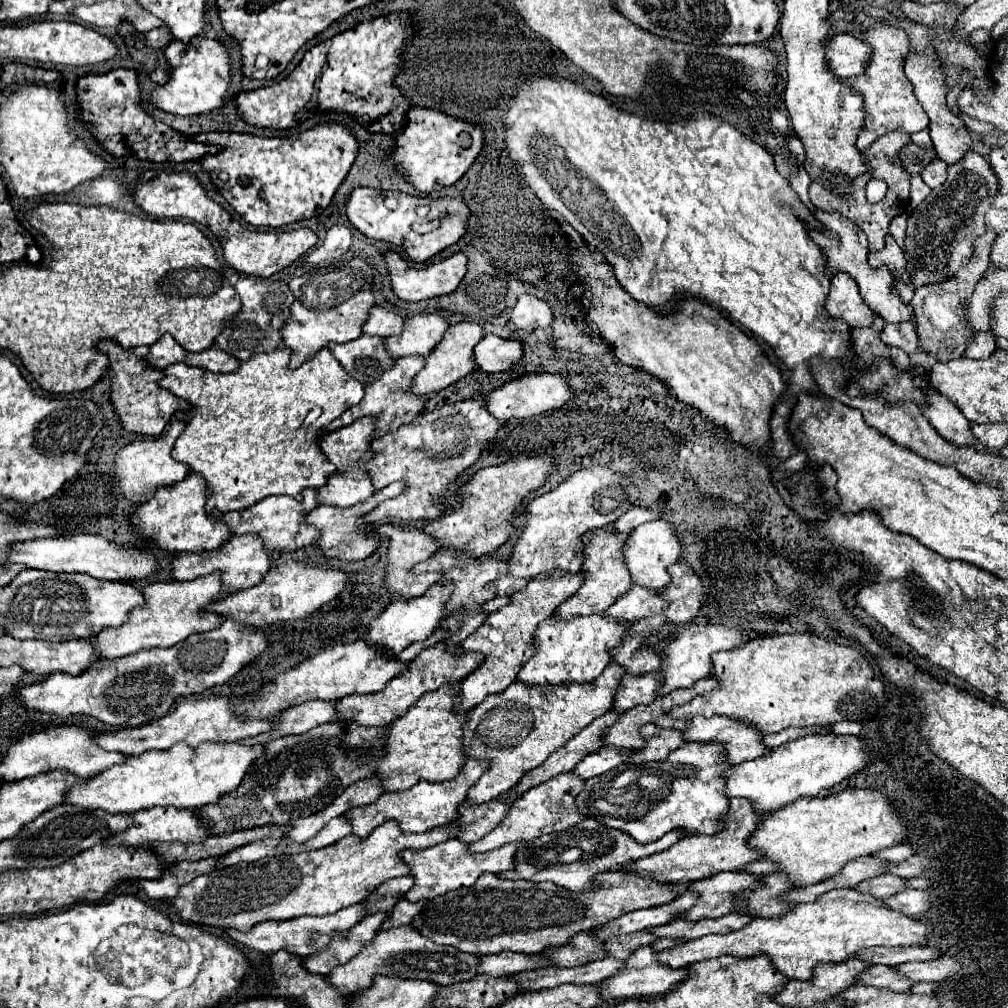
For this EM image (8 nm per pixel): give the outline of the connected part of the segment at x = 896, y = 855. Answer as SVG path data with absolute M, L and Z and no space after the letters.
M899 844L899 846L887 848L885 852L877 852L875 856L885 858L885 860L891 860L891 862L903 862L903 860L907 860L909 856L913 856L915 850L917 850L917 848L911 846L911 844Z

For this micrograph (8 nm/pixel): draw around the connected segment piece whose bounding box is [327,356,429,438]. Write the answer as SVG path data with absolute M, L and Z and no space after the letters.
M407 356L407 358L399 358L395 362L395 366L391 370L387 370L379 380L375 380L373 384L367 384L365 386L365 398L349 408L339 420L331 422L331 426L327 426L327 432L333 432L341 426L347 426L351 422L355 422L357 418L363 418L363 416L377 416L377 424L375 424L375 438L391 432L391 430L397 430L399 426L403 424L411 424L415 420L415 416L421 412L421 408L425 406L425 402L429 400L427 396L423 394L415 394L411 390L413 386L413 378L415 374L425 366L425 356Z

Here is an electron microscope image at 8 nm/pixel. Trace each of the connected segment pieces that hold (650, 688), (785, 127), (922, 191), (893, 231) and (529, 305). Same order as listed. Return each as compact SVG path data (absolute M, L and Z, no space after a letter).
M649 672L645 676L629 676L621 678L621 686L617 690L613 710L631 710L637 704L649 704L657 698L657 688L661 684L659 672Z
M773 112L773 114L771 114L771 124L773 124L779 132L783 132L783 134L790 137L789 120L787 120L785 114Z
M915 175L910 179L910 201L905 207L907 213L913 212L915 208L929 196L931 189L923 182L921 176Z
M901 214L891 220L889 234L895 238L895 242L903 248L903 238L905 238L905 224L907 224L907 214Z
M525 294L517 300L517 304L511 312L511 320L515 322L517 328L531 332L535 328L547 328L555 320L555 316L553 316L549 302L537 298L537 296Z

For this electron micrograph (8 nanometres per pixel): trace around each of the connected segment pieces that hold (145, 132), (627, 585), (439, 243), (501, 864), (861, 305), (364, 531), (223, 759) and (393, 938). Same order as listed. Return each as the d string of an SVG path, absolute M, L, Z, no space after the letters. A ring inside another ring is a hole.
M111 70L99 76L83 76L77 80L77 106L81 108L79 116L91 124L91 132L95 138L113 154L125 156L121 152L121 144L127 144L131 154L141 160L153 162L183 162L183 160L199 160L207 154L207 146L191 140L179 130L153 120L145 108L141 106L141 86L137 82L135 70Z
M595 528L595 530L589 530L587 534L583 534L583 544L585 544L585 552L587 552L585 564L583 564L583 570L587 572L587 578L585 578L583 586L569 600L565 600L559 606L557 614L561 618L601 614L601 612L607 610L607 606L615 604L615 600L619 596L627 594L633 588L633 578L629 574L629 568L627 568L625 556L623 556L625 536L621 536L613 528Z
M359 188L353 190L351 198L347 200L347 216L351 224L361 230L365 236L375 240L385 240L397 246L403 246L403 250L409 254L415 262L425 262L445 250L447 246L453 246L459 242L459 238L467 232L467 220L469 220L469 206L463 198L443 196L443 198L429 198L429 196L411 196L397 190L371 190L371 188ZM443 214L449 214L449 220L445 220L437 230L419 234L415 232L413 224L423 224L433 218L439 218Z
M451 838L451 840L437 844L437 846L431 846L431 848L405 850L401 854L401 858L411 866L411 876L415 876L415 884L405 894L405 898L411 902L431 900L439 894L449 892L449 890L457 890L461 886L473 886L473 882L485 872L499 874L499 872L511 870L515 866L515 854L525 846L529 846L529 842L513 842L513 844L501 846L501 848L491 850L491 852L469 852L467 842L463 842L459 838Z
M837 272L831 278L831 292L827 296L825 310L835 318L845 320L851 328L869 326L873 318L871 308L863 302L859 294L857 282L845 272Z
M401 480L401 482L393 482L393 484L385 486L383 490L375 492L375 494L373 494L371 498L367 498L365 502L359 502L359 504L355 504L355 506L351 506L351 508L317 506L315 510L311 510L311 512L307 514L307 522L311 522L313 526L317 526L317 528L321 530L321 538L319 538L319 542L317 542L319 548L321 548L321 552L323 552L325 556L329 556L329 558L341 558L341 560L347 560L347 562L351 562L351 560L363 560L363 558L371 556L371 554L377 550L379 540L377 540L375 536L371 536L371 532L369 532L371 526L369 526L369 524L359 524L359 526L357 526L357 518L361 520L361 518L367 516L373 508L377 508L383 500L399 496L405 488L407 488L407 484Z
M201 742L201 746L185 746L185 744L175 744L169 750L149 750L139 756L127 756L125 764L111 766L107 772L97 774L91 778L87 784L73 786L67 794L67 804L73 806L87 806L87 808L103 808L109 814L119 814L119 812L137 812L153 806L177 806L177 808L199 808L207 804L217 804L217 800L235 790L243 776L247 774L247 768L265 754L265 744L253 744L253 746L243 746L239 742Z
M399 926L391 930L381 930L375 936L375 942L367 948L363 948L351 962L337 966L329 974L329 982L335 984L343 994L351 994L357 988L369 988L375 976L399 976L399 978L419 978L419 980L431 980L441 986L449 986L455 982L471 980L477 974L479 956L461 952L453 946L443 946L431 942L431 938L423 936L413 926Z

